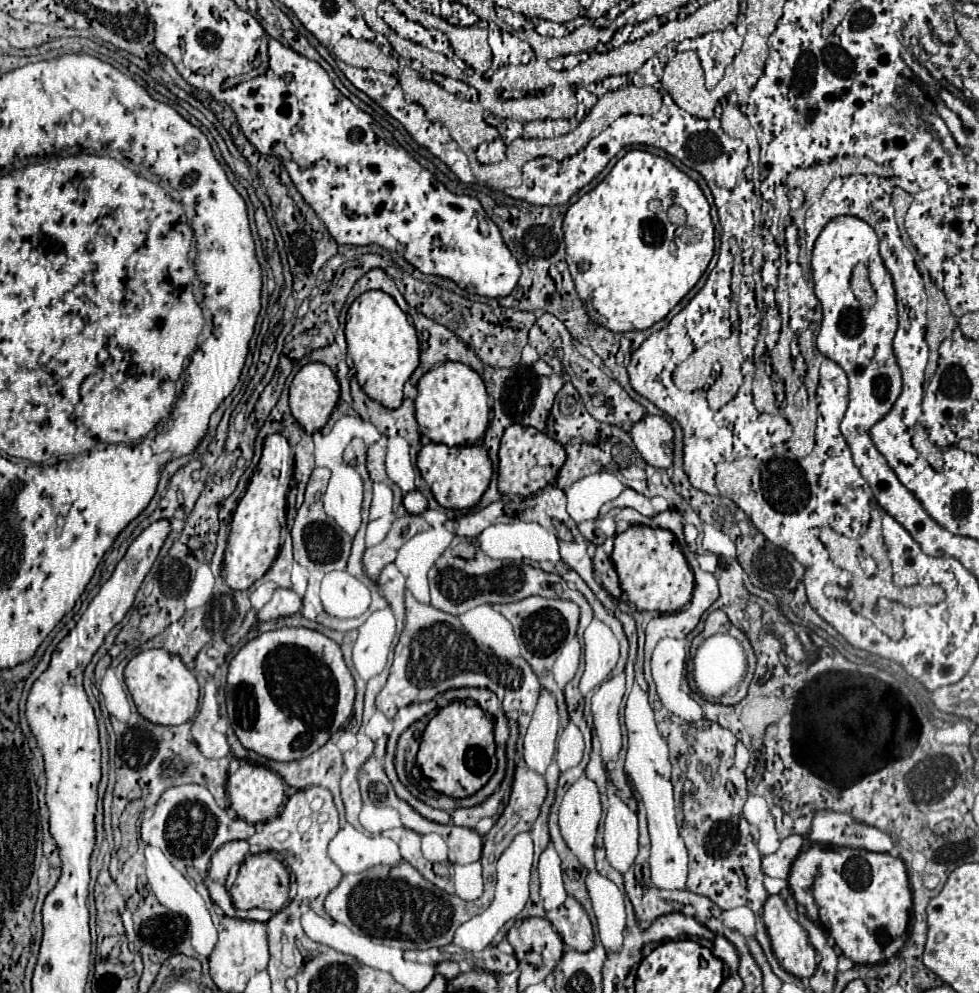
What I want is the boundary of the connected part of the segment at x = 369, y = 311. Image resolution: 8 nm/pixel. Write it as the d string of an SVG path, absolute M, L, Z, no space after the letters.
M369 290L361 294L347 310L347 350L357 370L357 382L363 392L385 408L397 408L403 402L403 386L419 366L419 340L407 314L397 302L381 292Z

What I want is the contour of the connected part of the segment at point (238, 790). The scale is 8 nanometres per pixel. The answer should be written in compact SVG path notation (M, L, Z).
M241 762L237 772L233 772L227 780L227 796L229 796L231 808L235 810L235 814L241 820L245 820L249 824L259 824L259 822L267 822L279 814L279 808L283 806L283 796L285 796L285 784L279 774L275 774L273 770L269 770L265 766Z

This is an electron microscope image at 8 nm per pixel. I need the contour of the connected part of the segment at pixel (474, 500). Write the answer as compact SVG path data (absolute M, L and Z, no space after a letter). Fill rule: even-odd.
M429 442L419 452L417 468L419 468L423 480L429 484L435 500L443 508L451 508L451 510L475 508L479 504L481 496L485 494L485 490L491 482L491 474L493 474L491 460L485 454L485 448L481 444L449 448L445 444Z

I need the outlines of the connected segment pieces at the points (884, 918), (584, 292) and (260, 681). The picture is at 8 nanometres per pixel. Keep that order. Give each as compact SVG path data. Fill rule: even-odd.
M813 844L793 862L789 888L795 900L807 910L807 916L829 932L841 952L855 964L881 964L905 944L913 896L901 858Z
M643 150L627 152L597 188L571 204L563 220L569 272L581 302L591 314L591 320L609 332L647 330L655 322L663 320L697 284L713 258L715 226L710 210L709 202L697 182L673 166L667 158L653 156ZM673 204L681 206L687 214L683 226L669 222L667 212Z
M281 628L257 636L237 652L229 664L225 694L229 722L239 742L263 758L275 762L293 762L307 758L325 746L325 742L329 742L329 738L339 732L343 724L353 716L355 680L343 660L337 642L317 630Z

